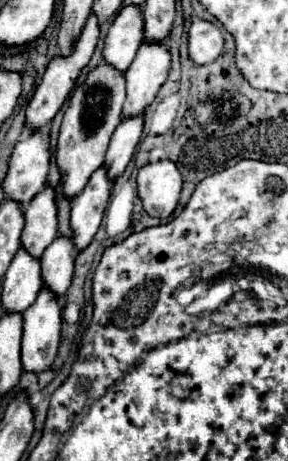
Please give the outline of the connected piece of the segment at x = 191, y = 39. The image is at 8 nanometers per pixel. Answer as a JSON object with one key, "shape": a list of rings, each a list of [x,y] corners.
{"shape":[[[196,19],[188,31],[188,55],[196,65],[212,63],[224,49],[222,31],[210,23]]]}

